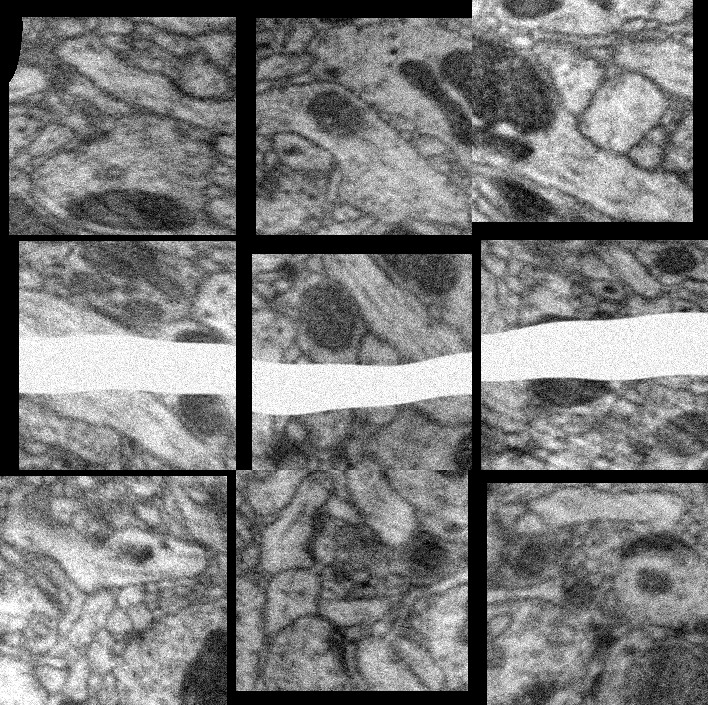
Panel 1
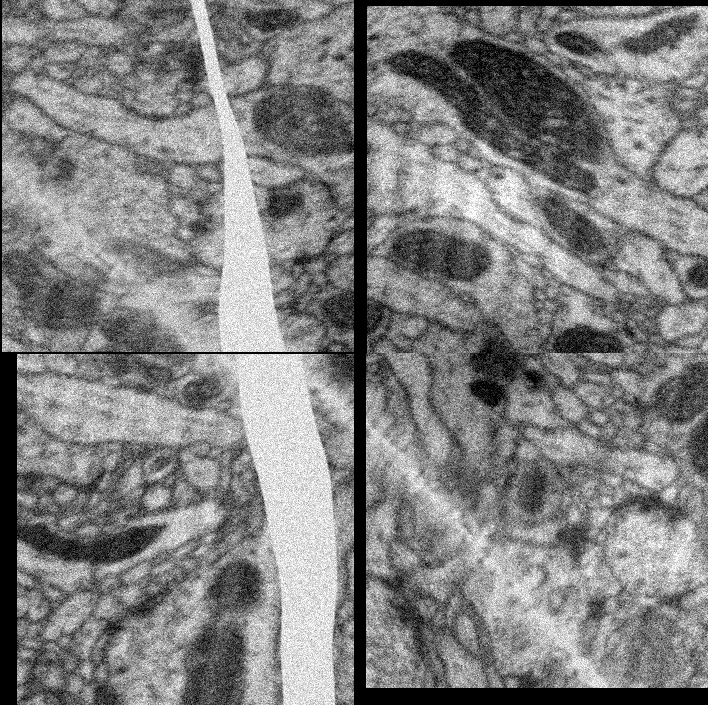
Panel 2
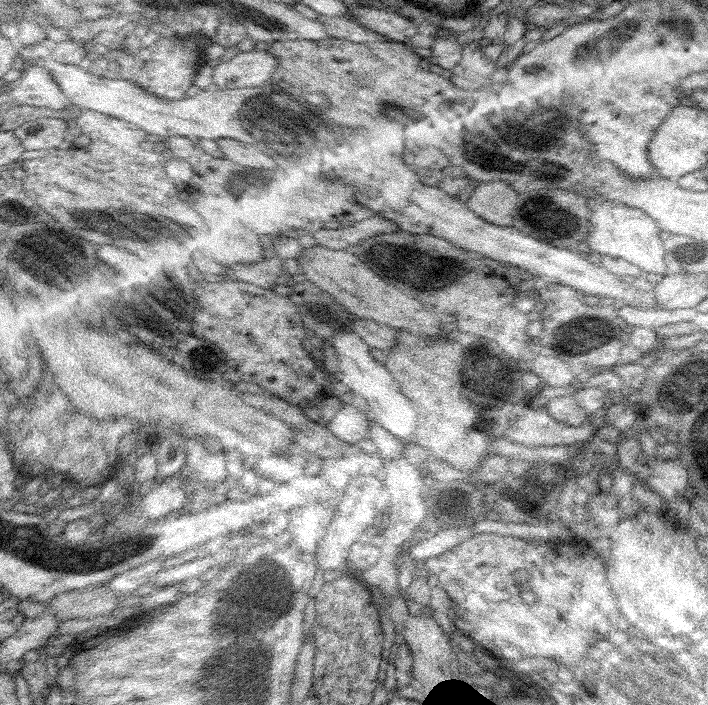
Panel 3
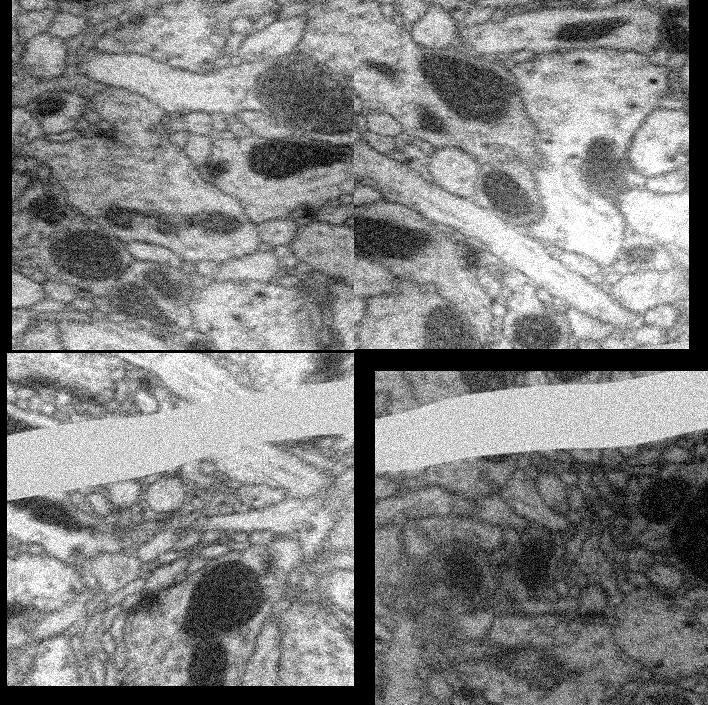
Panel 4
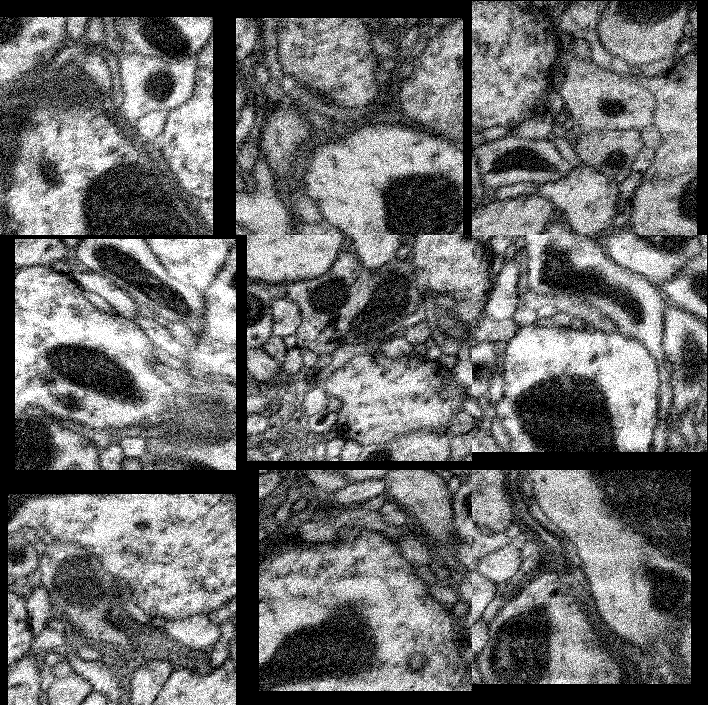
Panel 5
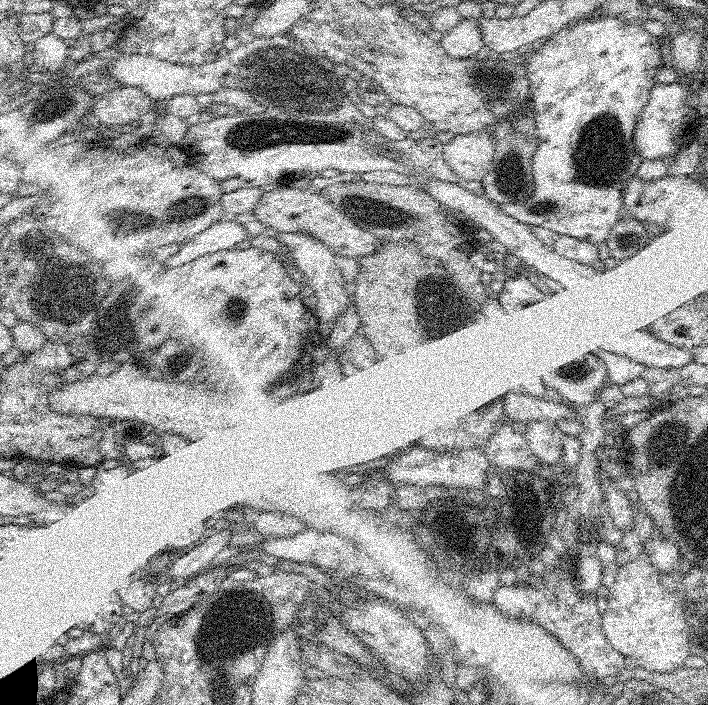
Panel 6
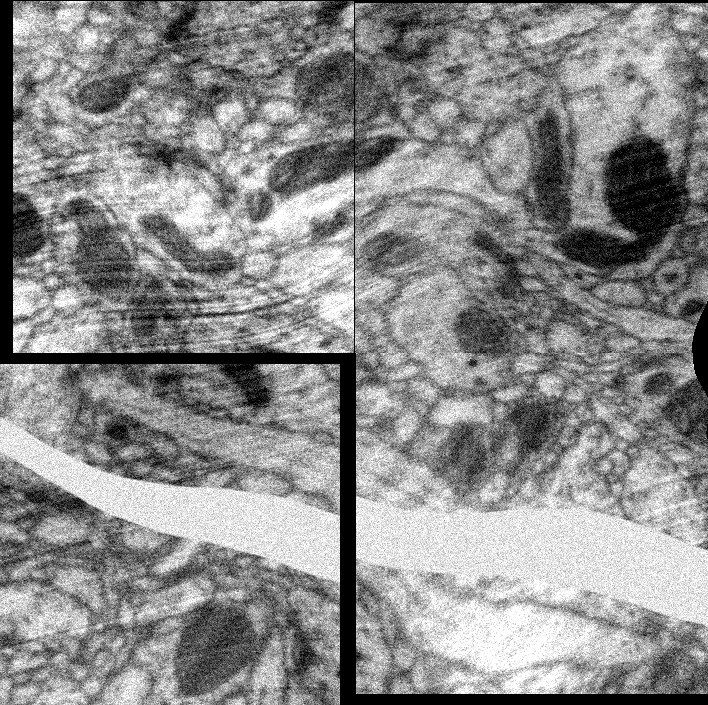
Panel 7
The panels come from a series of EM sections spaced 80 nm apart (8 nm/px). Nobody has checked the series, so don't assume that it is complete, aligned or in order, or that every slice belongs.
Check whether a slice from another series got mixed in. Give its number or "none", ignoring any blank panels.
5

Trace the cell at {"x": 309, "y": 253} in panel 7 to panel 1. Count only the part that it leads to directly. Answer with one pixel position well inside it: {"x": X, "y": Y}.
{"x": 381, "y": 306}

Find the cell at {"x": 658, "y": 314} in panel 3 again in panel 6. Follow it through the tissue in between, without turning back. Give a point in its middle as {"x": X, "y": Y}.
{"x": 621, "y": 370}

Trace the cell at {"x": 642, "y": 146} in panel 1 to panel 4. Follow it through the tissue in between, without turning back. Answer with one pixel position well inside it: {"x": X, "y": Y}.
{"x": 675, "y": 183}

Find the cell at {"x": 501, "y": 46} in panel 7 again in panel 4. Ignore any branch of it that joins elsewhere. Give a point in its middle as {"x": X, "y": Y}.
{"x": 436, "y": 30}

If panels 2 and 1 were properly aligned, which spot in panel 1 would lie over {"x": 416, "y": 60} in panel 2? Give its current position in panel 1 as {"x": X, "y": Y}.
{"x": 425, "y": 76}

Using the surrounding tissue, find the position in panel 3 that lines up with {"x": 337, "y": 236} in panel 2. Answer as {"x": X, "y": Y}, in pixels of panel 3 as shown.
{"x": 322, "y": 228}

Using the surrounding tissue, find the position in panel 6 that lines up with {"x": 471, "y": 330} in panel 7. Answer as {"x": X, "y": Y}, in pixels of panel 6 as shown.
{"x": 428, "y": 292}

